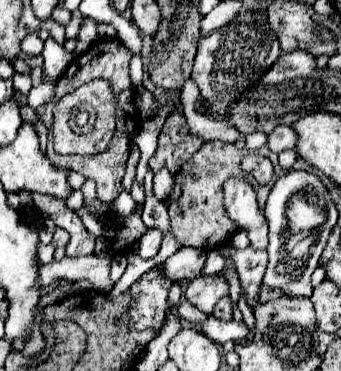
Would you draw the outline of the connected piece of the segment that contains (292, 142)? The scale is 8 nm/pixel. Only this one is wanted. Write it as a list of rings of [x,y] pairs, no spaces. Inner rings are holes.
[[[278,125],[278,129],[274,129],[268,135],[268,147],[274,153],[286,151],[286,149],[296,149],[296,143],[298,143],[296,131],[292,127],[286,127],[286,125]]]

